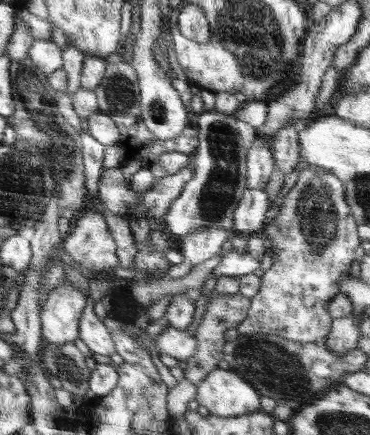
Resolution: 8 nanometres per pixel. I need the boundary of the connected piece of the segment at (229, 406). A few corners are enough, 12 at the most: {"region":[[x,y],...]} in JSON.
{"region":[[223,366],[196,386],[195,400],[216,416],[261,409],[258,391]]}

